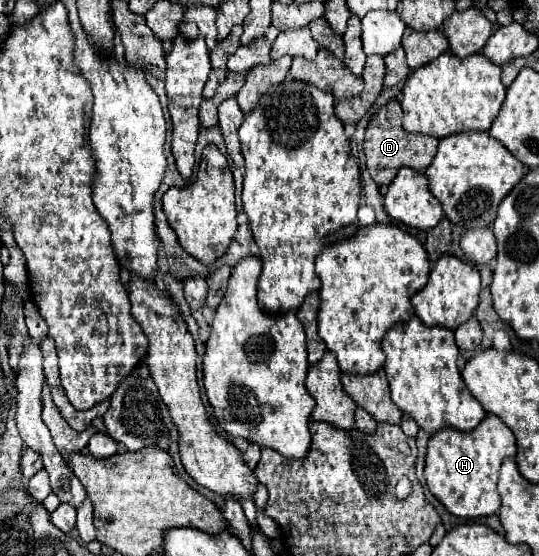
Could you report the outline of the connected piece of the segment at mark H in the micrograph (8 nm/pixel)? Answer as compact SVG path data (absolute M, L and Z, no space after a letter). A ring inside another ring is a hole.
M488 414L472 432L440 430L428 442L424 478L426 486L434 498L438 498L444 508L458 518L482 518L492 516L500 508L500 496L496 490L500 466L504 458L516 456L516 438L512 430L498 420L498 416Z

